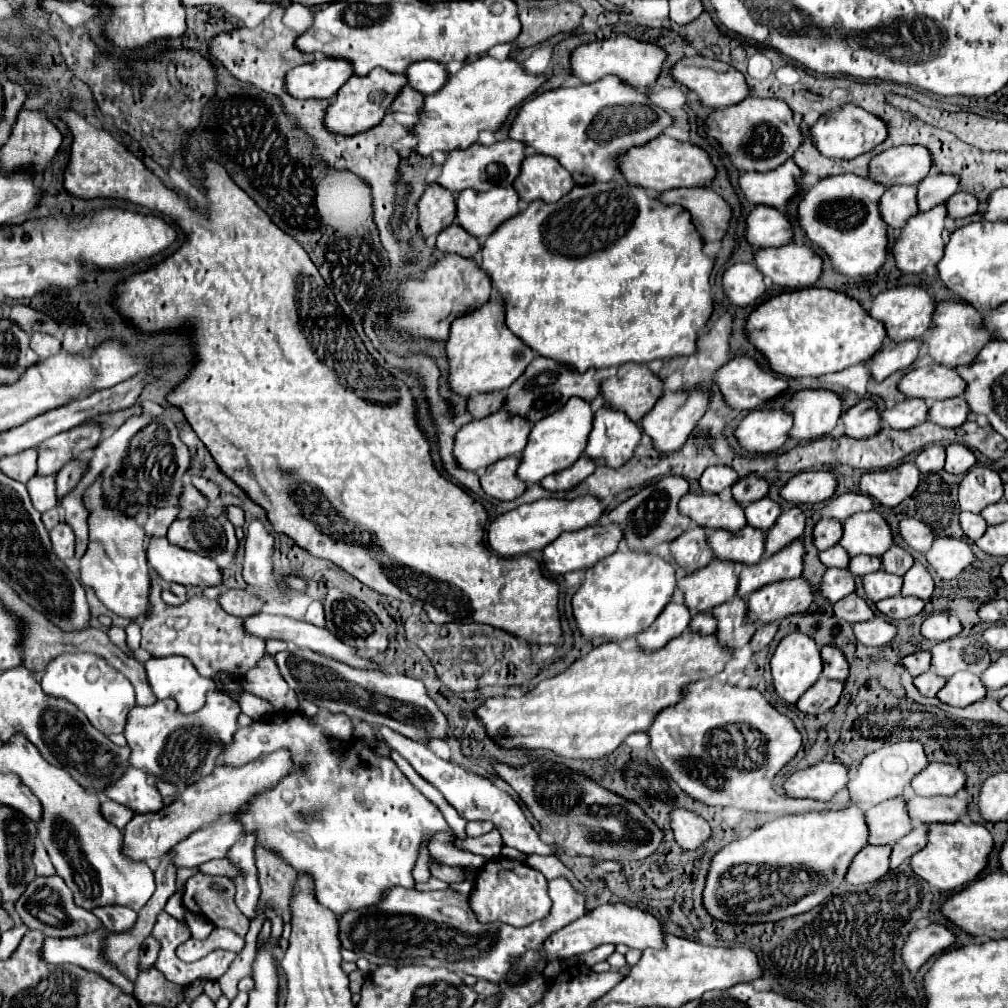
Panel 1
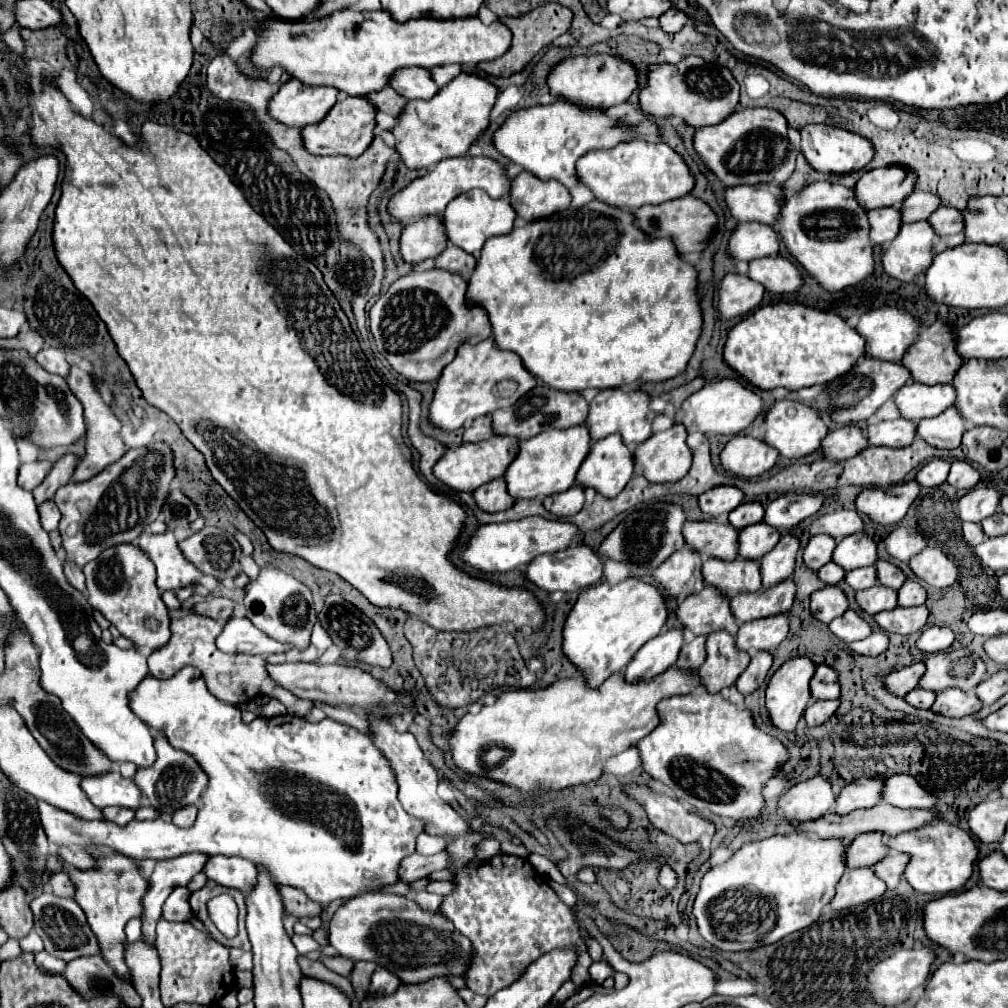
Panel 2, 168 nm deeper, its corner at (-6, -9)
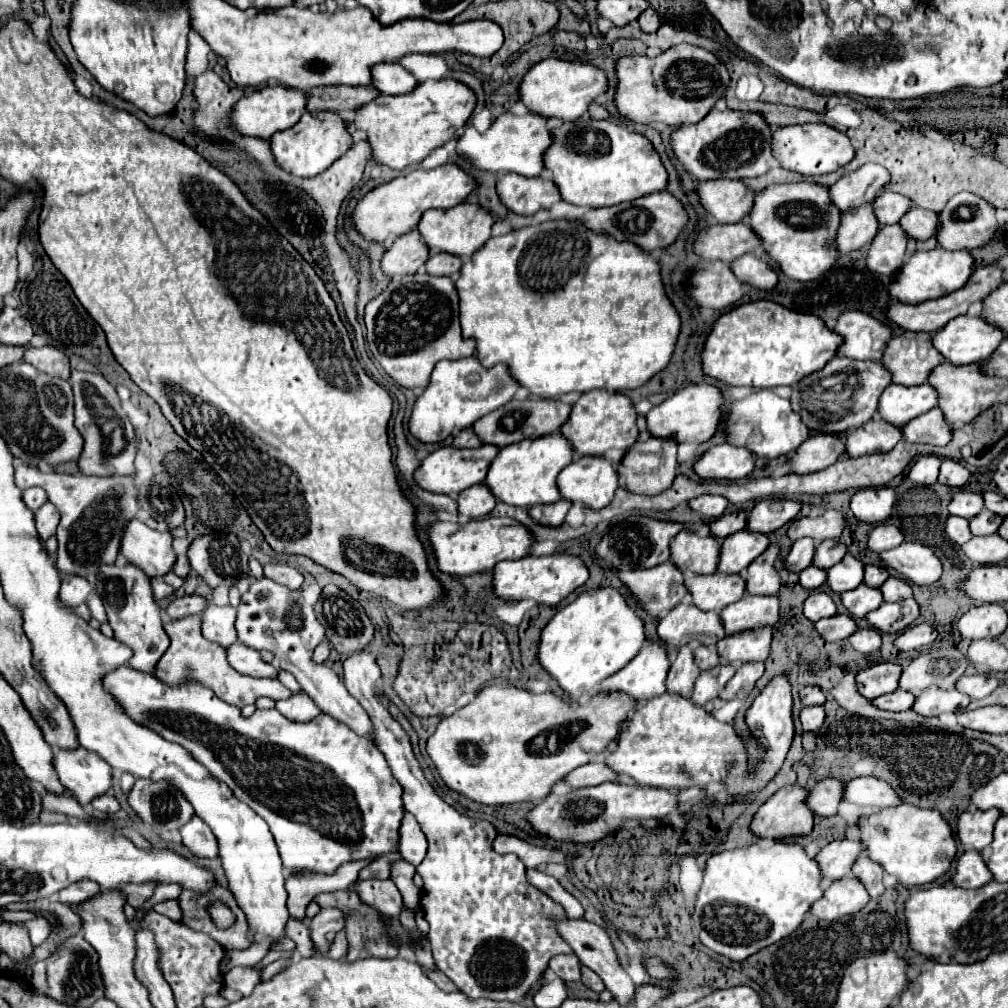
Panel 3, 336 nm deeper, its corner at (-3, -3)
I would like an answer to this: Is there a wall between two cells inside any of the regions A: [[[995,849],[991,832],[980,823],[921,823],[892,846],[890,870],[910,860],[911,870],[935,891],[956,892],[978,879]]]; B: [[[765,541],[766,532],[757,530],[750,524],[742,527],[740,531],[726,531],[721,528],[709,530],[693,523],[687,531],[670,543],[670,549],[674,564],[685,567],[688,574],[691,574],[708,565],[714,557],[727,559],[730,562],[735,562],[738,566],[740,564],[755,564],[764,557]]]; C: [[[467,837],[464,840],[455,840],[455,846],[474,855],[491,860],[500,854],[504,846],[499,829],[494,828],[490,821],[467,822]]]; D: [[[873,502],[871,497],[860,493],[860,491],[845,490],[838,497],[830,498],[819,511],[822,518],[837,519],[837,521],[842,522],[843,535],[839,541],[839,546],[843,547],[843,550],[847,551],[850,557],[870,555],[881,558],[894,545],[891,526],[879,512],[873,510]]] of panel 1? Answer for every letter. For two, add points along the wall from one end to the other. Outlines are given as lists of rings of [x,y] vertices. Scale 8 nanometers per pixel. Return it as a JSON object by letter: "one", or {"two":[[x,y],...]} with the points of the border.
{"A":{"two":[[928,824],[927,842],[910,859]]},"B":{"two":[[709,530],[706,541],[714,556]]},"C":{"two":[[494,828],[476,837],[467,836]]},"D":{"two":[[872,510],[853,513],[842,522]]}}

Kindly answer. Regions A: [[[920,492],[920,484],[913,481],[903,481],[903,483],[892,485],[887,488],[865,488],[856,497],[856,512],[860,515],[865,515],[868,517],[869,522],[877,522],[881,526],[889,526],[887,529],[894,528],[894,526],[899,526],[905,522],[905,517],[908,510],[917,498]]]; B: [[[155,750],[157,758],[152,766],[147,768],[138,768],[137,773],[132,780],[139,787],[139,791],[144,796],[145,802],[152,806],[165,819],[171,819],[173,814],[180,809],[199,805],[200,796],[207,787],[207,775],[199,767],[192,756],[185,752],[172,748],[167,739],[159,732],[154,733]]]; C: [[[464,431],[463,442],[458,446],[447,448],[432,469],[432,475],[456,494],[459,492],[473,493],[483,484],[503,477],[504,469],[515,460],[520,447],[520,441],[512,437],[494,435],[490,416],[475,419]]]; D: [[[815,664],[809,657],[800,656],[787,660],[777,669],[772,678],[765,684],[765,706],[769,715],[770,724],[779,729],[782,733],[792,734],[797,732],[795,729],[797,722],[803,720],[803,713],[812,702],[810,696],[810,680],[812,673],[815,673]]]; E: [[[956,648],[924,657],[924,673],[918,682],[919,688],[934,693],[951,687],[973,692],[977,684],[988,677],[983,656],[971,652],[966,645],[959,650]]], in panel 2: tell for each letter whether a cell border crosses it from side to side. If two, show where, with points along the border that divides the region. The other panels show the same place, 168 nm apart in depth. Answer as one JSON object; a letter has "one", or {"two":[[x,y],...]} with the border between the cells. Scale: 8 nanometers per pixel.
{"A":"one","B":"one","C":{"two":[[494,435],[481,442],[462,443]]},"D":"one","E":"one"}

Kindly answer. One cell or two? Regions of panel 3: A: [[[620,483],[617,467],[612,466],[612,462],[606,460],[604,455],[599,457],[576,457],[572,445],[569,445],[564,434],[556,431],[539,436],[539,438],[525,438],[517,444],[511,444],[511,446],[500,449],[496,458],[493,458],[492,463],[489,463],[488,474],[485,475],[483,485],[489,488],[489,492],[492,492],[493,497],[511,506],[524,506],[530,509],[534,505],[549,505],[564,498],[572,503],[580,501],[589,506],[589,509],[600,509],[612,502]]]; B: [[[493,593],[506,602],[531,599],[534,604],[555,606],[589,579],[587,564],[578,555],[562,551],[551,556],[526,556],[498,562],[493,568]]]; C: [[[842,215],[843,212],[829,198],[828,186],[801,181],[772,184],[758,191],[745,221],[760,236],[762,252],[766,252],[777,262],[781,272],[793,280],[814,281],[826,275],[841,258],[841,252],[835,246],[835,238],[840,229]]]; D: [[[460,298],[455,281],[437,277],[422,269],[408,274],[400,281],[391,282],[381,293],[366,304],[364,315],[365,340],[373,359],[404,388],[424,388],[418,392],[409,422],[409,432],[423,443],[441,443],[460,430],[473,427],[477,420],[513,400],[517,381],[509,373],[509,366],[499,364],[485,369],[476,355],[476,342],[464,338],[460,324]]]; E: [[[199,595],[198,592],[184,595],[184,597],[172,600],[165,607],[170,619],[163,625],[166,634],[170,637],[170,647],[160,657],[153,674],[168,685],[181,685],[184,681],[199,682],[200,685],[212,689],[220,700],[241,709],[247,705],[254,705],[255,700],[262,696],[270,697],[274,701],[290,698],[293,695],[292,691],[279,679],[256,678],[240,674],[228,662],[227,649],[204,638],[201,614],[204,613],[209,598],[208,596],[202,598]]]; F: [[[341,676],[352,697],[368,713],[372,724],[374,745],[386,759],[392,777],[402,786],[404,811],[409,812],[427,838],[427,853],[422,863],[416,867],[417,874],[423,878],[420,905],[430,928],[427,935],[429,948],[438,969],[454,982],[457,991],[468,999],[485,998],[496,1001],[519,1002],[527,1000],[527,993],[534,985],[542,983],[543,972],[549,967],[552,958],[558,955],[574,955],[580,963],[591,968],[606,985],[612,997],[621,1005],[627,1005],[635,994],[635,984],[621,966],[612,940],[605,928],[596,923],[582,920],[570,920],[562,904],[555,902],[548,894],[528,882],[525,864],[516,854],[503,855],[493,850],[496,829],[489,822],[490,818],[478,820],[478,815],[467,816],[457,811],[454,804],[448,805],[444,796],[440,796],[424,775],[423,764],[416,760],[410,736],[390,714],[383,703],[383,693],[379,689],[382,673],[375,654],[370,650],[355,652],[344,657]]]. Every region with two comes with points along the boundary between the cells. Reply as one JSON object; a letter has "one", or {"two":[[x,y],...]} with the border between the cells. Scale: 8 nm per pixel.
{"A":{"two":[[576,458],[557,475],[556,485],[561,497]]},"B":"one","C":"one","D":{"two":[[475,353],[455,360],[441,359],[433,367],[425,389]]},"E":{"two":[[200,615],[191,614],[170,619]]},"F":{"two":[[566,918],[561,918],[556,923],[556,931],[573,952]]}}

